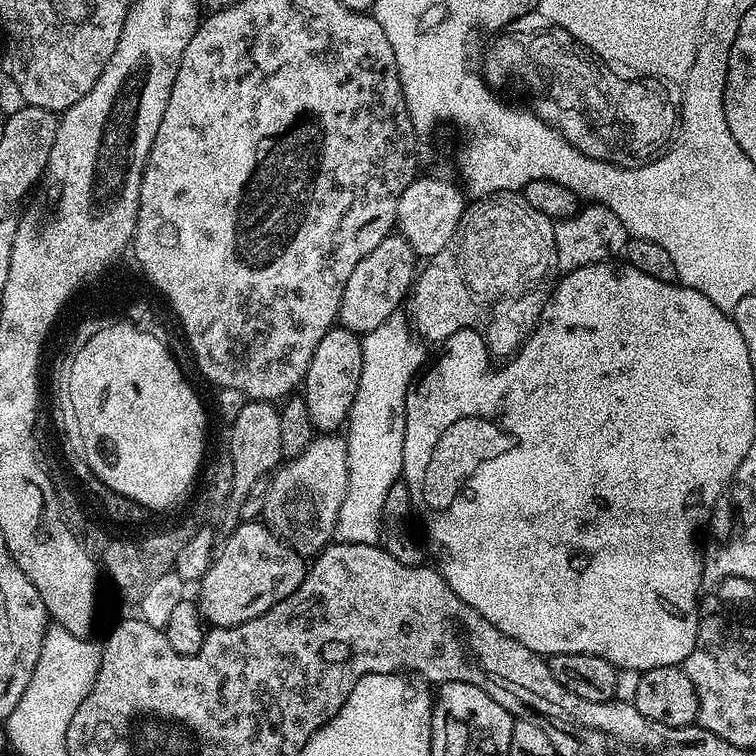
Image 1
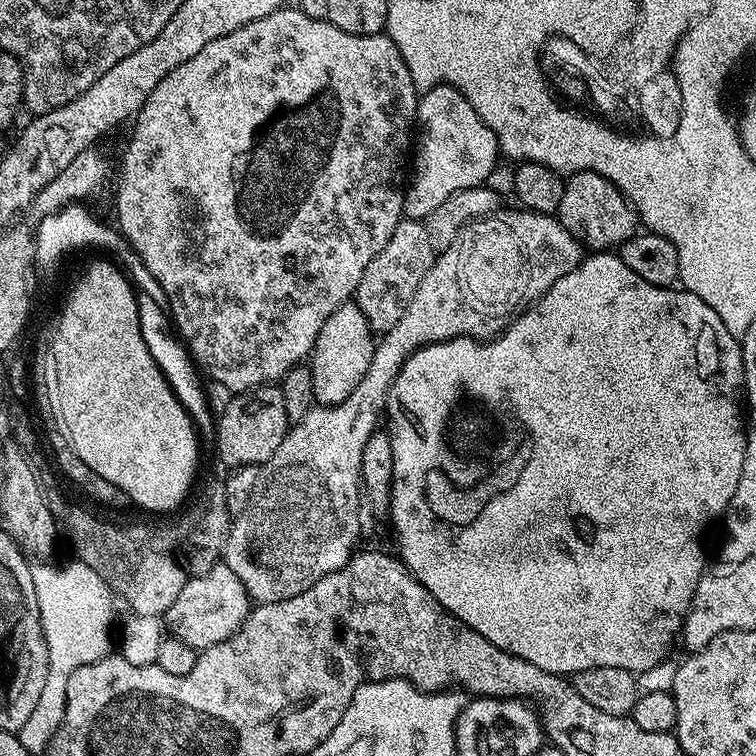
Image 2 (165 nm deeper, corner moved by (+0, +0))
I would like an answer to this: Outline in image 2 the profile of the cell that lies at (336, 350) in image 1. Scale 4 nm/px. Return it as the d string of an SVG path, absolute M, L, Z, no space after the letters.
M355 302L338 306L338 310L326 318L326 326L322 326L310 357L316 404L337 404L350 398L350 390L354 390L354 386L358 386L358 382L362 382L370 370L375 349L373 330L360 307Z

